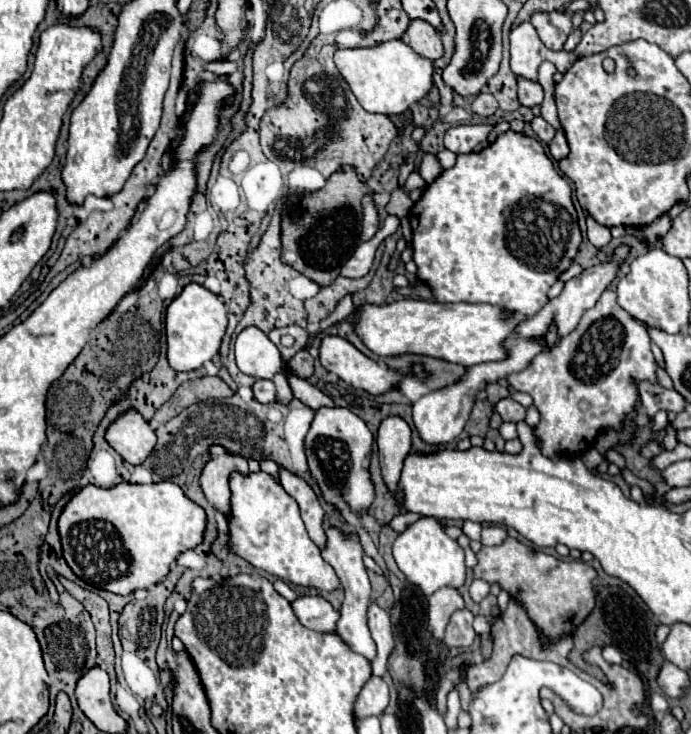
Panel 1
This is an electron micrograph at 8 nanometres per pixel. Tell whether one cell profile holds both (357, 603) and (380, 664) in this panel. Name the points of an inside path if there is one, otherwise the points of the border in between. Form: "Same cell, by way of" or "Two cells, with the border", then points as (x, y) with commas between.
Two cells, with the border (372, 663), (376, 658), (377, 649), (368, 627), (367, 614), (368, 607), (373, 602)

